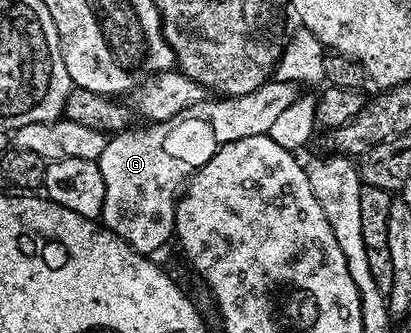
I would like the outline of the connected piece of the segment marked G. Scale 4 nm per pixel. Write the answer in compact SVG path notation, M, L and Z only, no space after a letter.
M271 79L259 89L252 90L251 93L219 97L214 99L215 101L206 99L188 106L175 117L157 123L150 122L147 128L137 125L125 131L116 132L106 140L103 153L97 160L104 181L104 201L100 218L102 226L127 241L135 251L141 254L155 254L154 252L169 239L172 240L176 232L177 201L194 172L200 170L221 145L233 143L243 137L268 134L272 122L288 106L293 105L302 93L302 86L297 82L277 82Z

